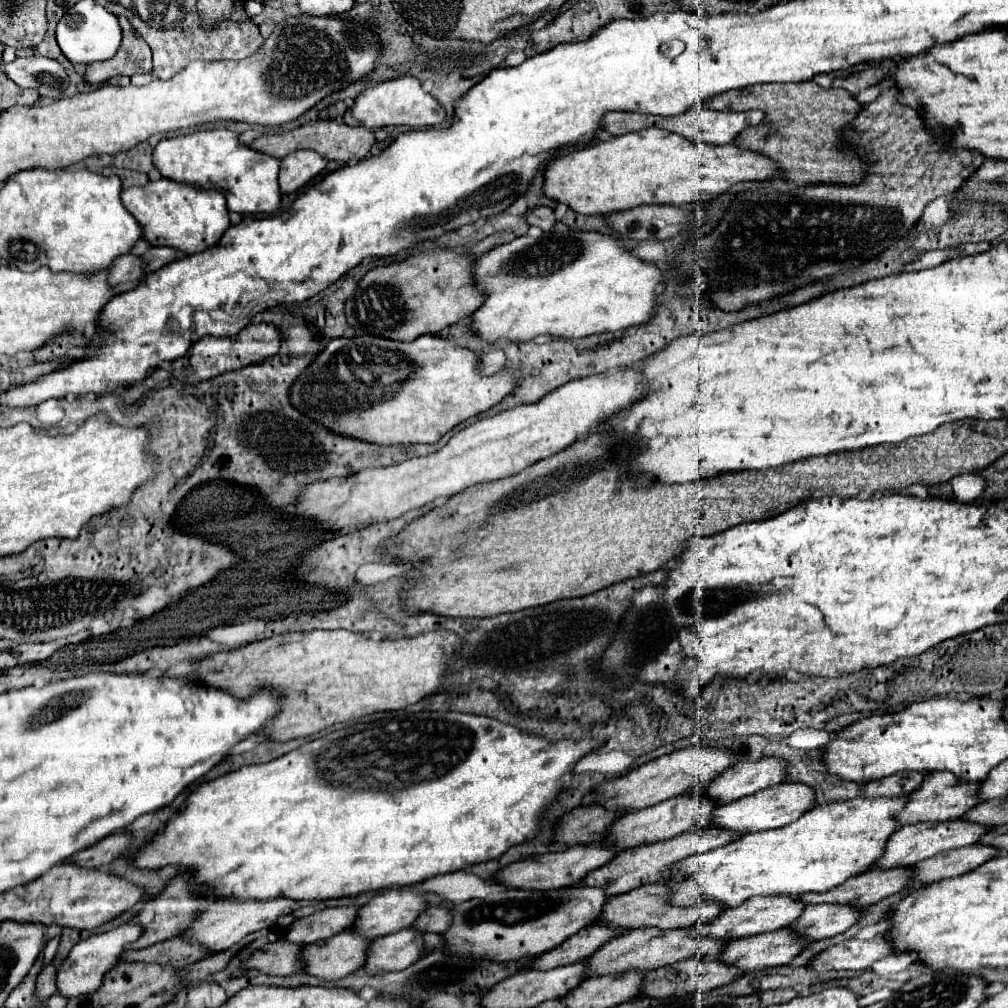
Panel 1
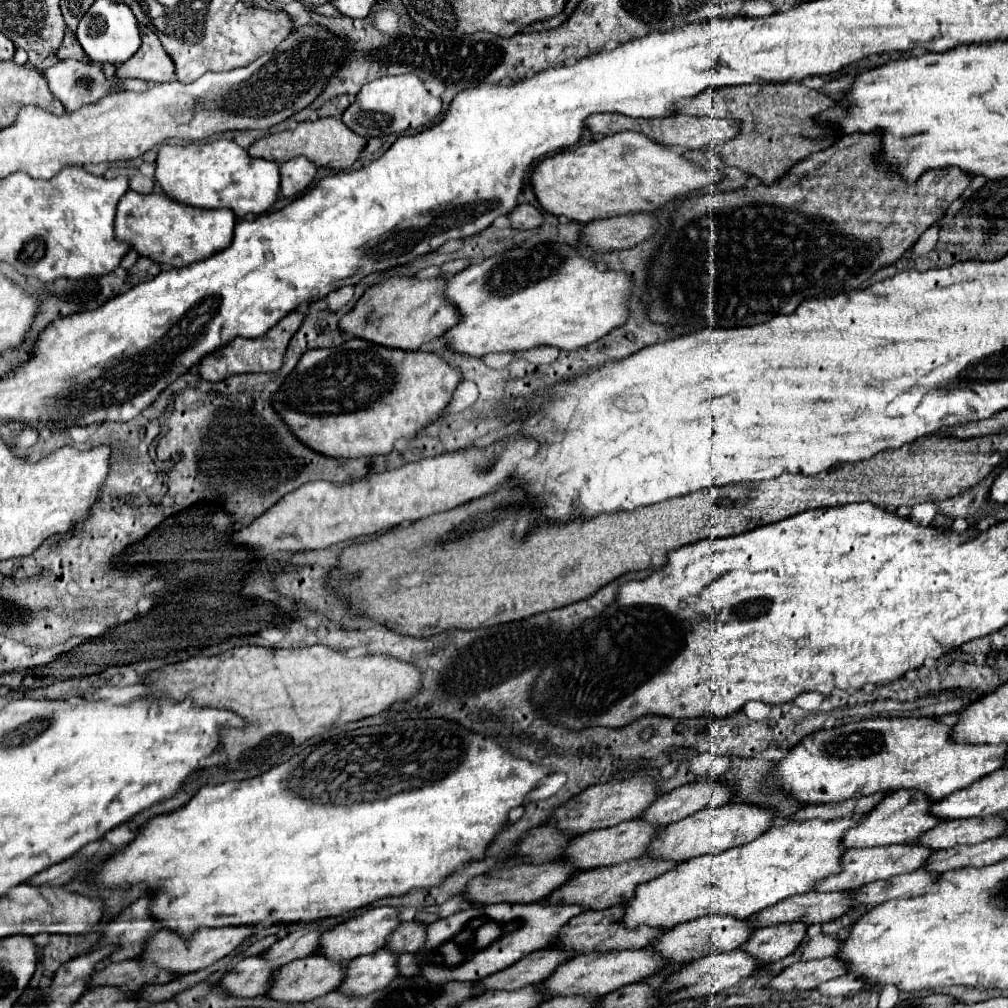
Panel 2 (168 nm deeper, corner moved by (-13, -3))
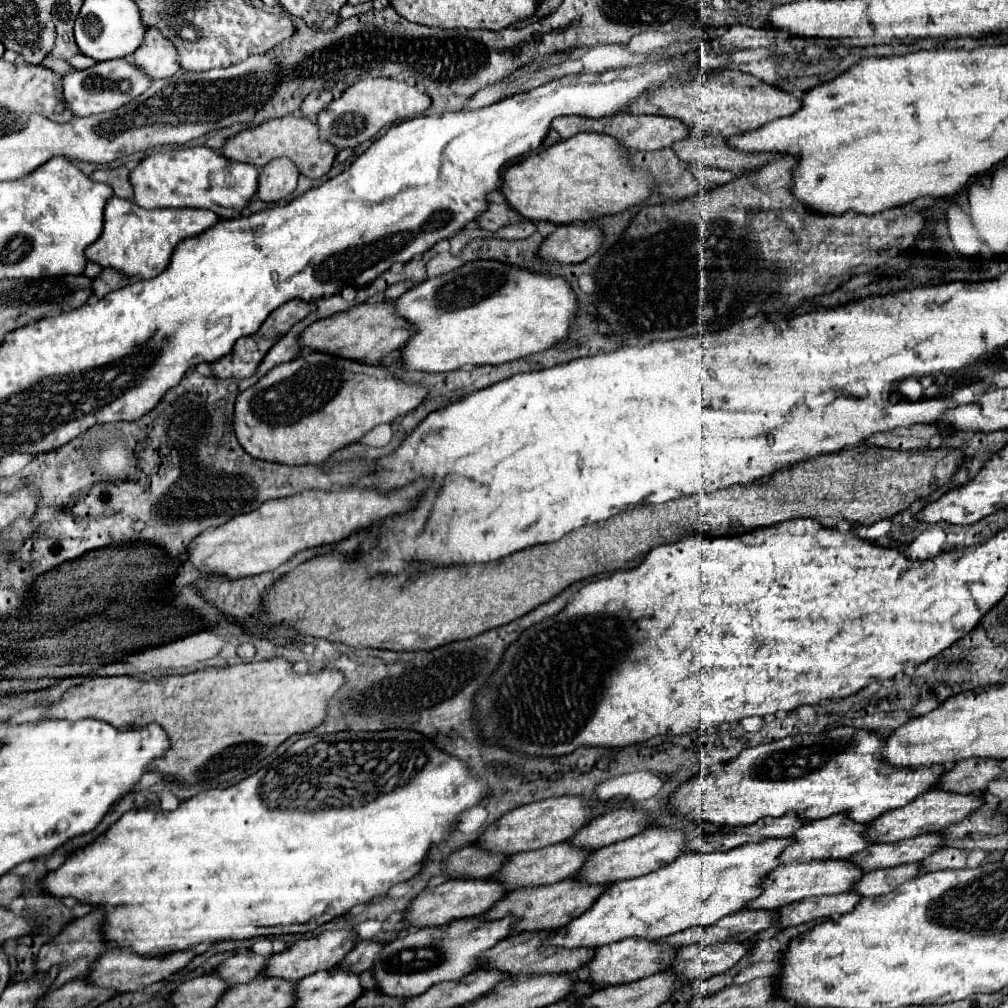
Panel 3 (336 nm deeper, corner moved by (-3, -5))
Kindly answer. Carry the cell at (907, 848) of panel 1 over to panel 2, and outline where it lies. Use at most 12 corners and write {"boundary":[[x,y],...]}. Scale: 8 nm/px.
{"boundary":[[920,845],[848,849],[840,873],[814,891],[854,891],[912,873],[932,855]]}

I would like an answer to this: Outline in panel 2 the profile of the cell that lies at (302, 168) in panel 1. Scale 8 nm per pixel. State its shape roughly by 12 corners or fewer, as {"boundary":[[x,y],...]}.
{"boundary":[[306,157],[280,165],[284,197],[302,193],[314,179],[316,165]]}

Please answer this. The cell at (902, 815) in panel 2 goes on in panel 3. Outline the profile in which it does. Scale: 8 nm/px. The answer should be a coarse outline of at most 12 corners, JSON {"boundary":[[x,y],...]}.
{"boundary":[[846,813],[810,821],[782,861],[846,859],[872,845]]}

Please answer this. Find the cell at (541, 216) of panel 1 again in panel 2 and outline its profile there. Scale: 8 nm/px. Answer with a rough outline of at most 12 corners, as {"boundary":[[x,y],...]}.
{"boundary":[[518,203],[508,215],[512,229],[536,229],[544,217],[536,207]]}

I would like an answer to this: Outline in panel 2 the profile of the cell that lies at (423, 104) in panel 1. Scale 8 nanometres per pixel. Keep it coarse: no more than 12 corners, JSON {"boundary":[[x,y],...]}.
{"boundary":[[416,75],[380,77],[342,113],[364,139],[438,119]]}

